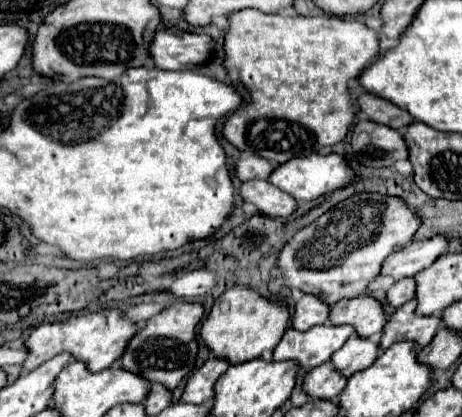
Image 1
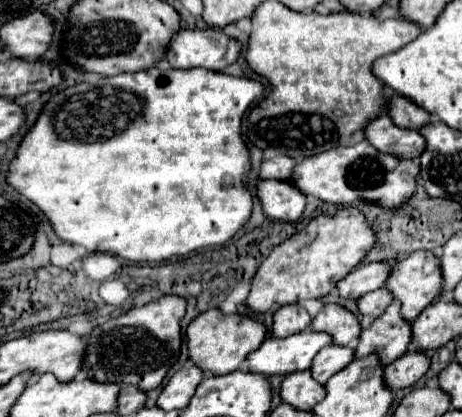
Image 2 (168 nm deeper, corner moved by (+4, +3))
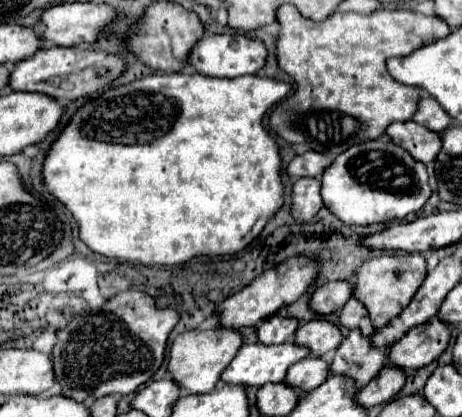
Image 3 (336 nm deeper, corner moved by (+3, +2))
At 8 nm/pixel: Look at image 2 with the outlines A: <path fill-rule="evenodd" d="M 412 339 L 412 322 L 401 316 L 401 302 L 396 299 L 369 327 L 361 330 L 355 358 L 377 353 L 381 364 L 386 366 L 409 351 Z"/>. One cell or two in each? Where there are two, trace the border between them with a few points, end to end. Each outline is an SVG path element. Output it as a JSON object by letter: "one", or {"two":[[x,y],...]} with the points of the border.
{"A":"one"}

